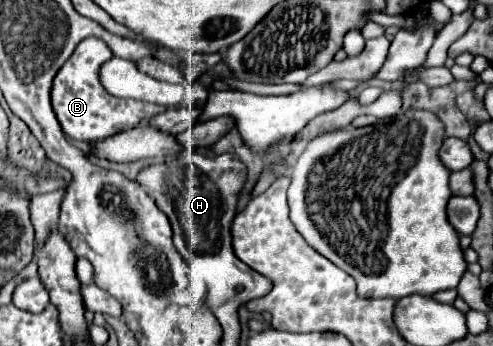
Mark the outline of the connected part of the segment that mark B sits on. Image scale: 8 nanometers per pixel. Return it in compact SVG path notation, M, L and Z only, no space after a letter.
M99 38L83 40L75 48L71 58L63 64L63 68L57 72L57 76L53 78L53 86L51 86L53 112L55 112L63 132L73 140L95 142L95 140L113 136L119 130L135 128L143 118L151 118L151 116L163 112L163 106L139 102L133 98L117 98L117 96L111 96L103 88L103 84L99 80L99 70L111 58L113 58L113 54L107 48L107 44L103 44L103 40L99 40Z

